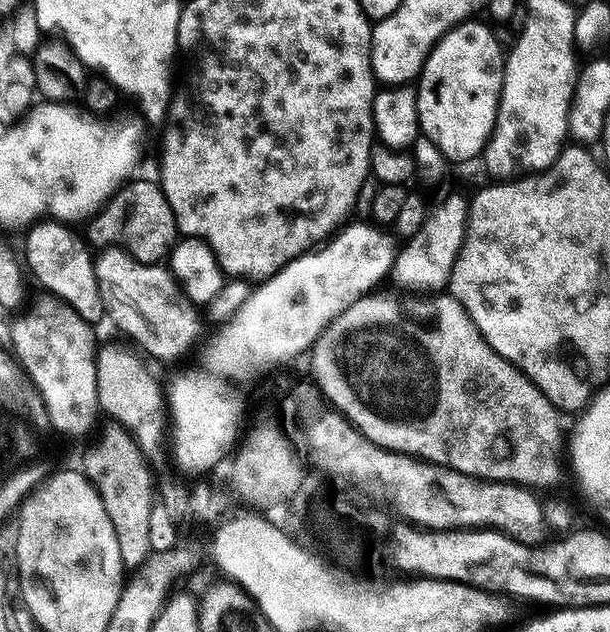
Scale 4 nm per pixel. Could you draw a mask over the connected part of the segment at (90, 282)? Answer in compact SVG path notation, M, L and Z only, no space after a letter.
M41 220L35 222L33 225L29 227L25 231L26 234L26 258L24 254L24 262L25 265L28 267L29 273L32 275L34 273L34 278L36 281L39 282L40 285L43 286L44 289L47 290L50 294L55 294L56 297L59 298L60 301L63 303L61 304L65 309L68 310L75 310L81 318L84 319L85 322L91 323L91 324L98 324L98 321L101 320L101 318L104 318L104 303L102 300L102 297L100 296L100 288L98 287L98 281L96 280L96 272L94 271L94 258L92 257L92 250L89 245L81 237L78 238L76 235L73 234L71 227L67 225L65 222L59 222L59 221L53 221L53 220Z

